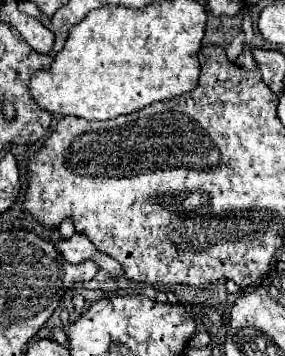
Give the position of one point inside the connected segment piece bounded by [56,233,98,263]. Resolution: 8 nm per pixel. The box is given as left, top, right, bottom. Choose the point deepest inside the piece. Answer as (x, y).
(77, 248)

